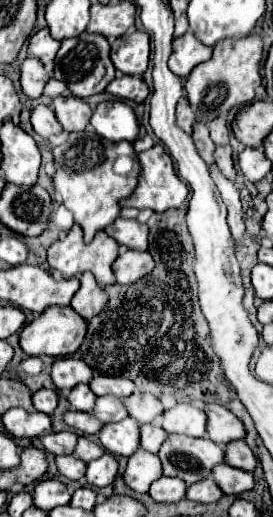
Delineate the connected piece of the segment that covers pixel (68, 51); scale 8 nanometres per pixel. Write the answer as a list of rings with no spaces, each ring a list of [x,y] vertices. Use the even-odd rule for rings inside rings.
[[[82,33],[74,39],[64,39],[58,55],[56,55],[56,65],[54,65],[54,77],[58,81],[64,81],[72,95],[96,95],[102,93],[104,87],[114,79],[114,65],[110,61],[110,45],[106,37],[98,33]]]

